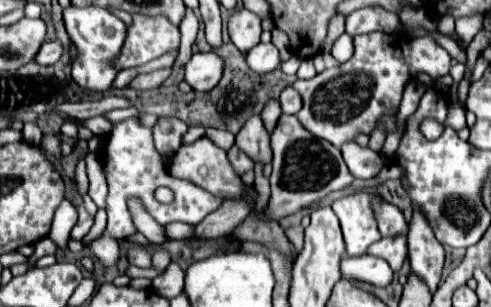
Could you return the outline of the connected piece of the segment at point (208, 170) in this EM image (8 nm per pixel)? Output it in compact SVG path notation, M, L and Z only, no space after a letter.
M200 137L198 141L194 141L192 145L182 145L176 153L174 153L174 159L172 163L168 165L168 173L172 177L178 177L178 179L186 179L198 187L202 187L204 191L214 193L218 197L246 197L250 203L256 201L254 197L254 191L246 191L246 187L242 185L242 179L236 175L236 171L232 169L232 165L228 163L228 157L226 157L226 151L216 147L208 137Z

